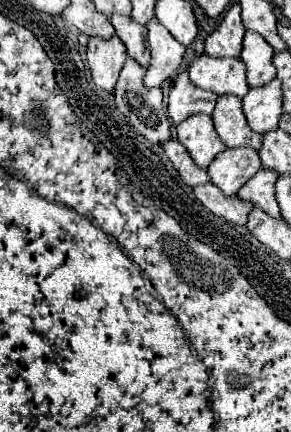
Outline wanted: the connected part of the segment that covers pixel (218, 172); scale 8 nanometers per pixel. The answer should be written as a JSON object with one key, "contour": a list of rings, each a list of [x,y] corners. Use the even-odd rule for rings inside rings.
{"contour":[[[226,149],[212,161],[208,175],[226,197],[234,197],[240,187],[260,171],[260,167],[260,157],[254,149]]]}

